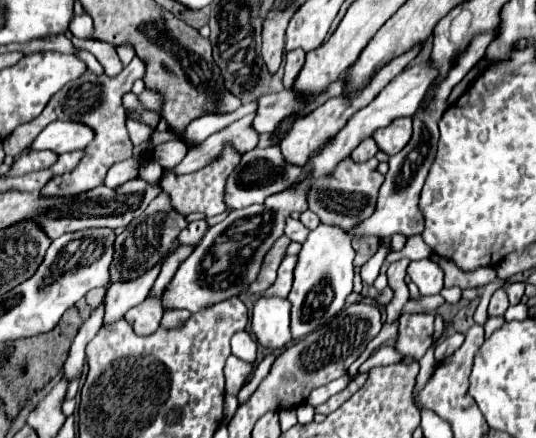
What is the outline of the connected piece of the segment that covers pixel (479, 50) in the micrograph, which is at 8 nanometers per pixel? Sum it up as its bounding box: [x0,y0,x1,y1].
[346,31,494,239]

